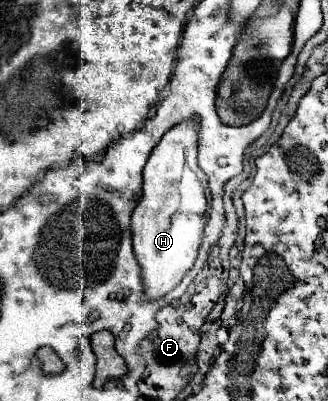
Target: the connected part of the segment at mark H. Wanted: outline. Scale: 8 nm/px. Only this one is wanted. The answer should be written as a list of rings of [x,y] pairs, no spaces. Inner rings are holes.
[[[178,123],[154,147],[144,167],[144,195],[132,213],[132,239],[148,297],[162,297],[174,289],[198,255],[208,207],[208,181],[196,163],[196,147],[196,123]]]

